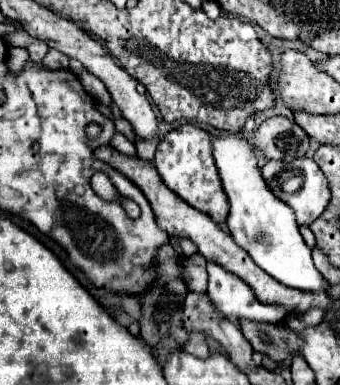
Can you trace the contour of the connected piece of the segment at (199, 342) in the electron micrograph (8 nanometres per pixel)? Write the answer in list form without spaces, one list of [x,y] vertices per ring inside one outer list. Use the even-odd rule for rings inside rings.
[[[191,332],[189,340],[183,348],[191,354],[197,354],[197,356],[207,356],[209,354],[209,346],[205,344],[205,334],[199,334],[199,332],[195,332],[195,334]]]

